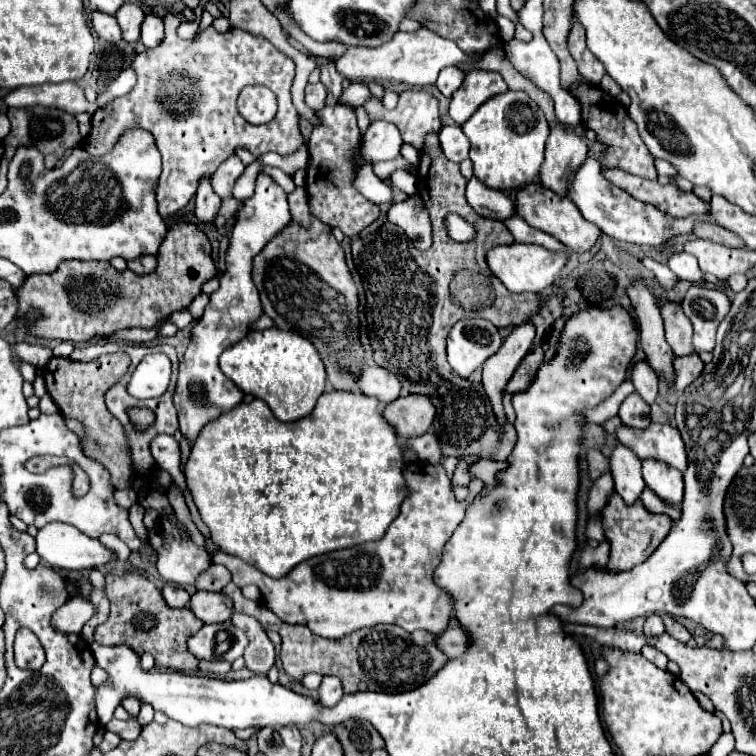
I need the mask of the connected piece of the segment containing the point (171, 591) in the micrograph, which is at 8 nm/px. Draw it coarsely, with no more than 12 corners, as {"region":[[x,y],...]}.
{"region":[[175,583],[161,589],[169,607],[185,607],[189,593]]}

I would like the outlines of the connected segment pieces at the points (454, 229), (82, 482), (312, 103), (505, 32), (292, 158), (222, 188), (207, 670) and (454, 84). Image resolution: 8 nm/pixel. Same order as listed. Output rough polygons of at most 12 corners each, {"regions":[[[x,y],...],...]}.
{"regions":[[[461,215],[445,217],[447,235],[459,243],[475,237],[475,225]],[[81,467],[75,471],[73,495],[81,497],[89,491],[89,477]],[[323,83],[305,87],[305,103],[313,111],[325,107],[327,89]],[[497,17],[501,39],[507,43],[515,35],[515,25],[507,17]],[[307,143],[289,155],[265,153],[269,167],[279,167],[293,177],[309,165]],[[237,155],[227,159],[211,177],[219,197],[231,197],[233,181],[245,165]],[[201,661],[205,675],[225,675],[231,671],[227,661]],[[457,67],[441,69],[435,85],[445,97],[461,87],[463,73]]]}

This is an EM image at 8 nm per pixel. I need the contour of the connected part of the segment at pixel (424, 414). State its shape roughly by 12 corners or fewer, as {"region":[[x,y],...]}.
{"region":[[427,395],[391,401],[383,415],[397,435],[427,433],[435,405]]}

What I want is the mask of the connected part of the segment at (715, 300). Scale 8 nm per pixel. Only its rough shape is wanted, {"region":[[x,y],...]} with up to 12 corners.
{"region":[[691,285],[683,311],[695,353],[713,351],[731,303],[725,291]]}

